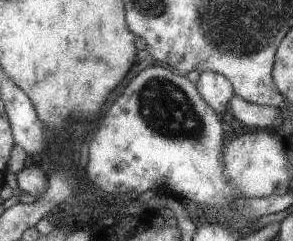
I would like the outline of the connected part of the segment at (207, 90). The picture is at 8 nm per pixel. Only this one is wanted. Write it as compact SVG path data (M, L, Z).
M202 72L199 75L196 87L203 100L217 114L228 111L229 99L234 95L230 80L216 72Z

